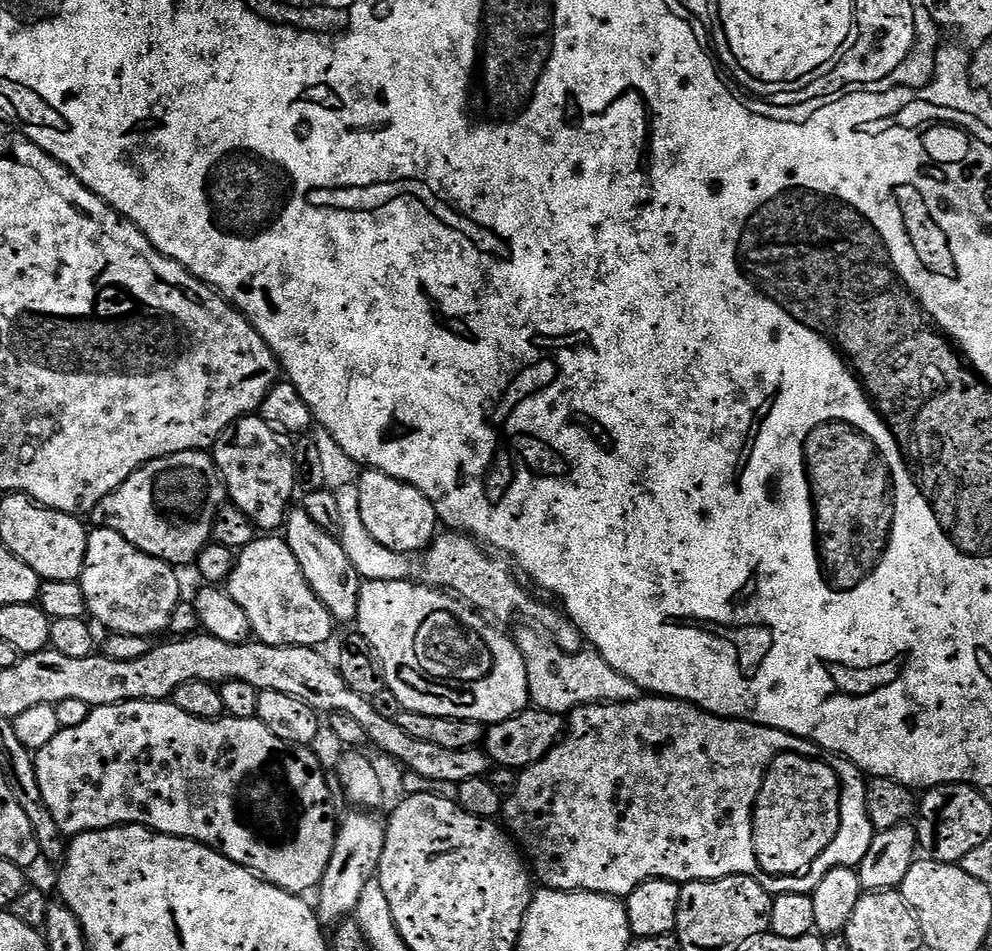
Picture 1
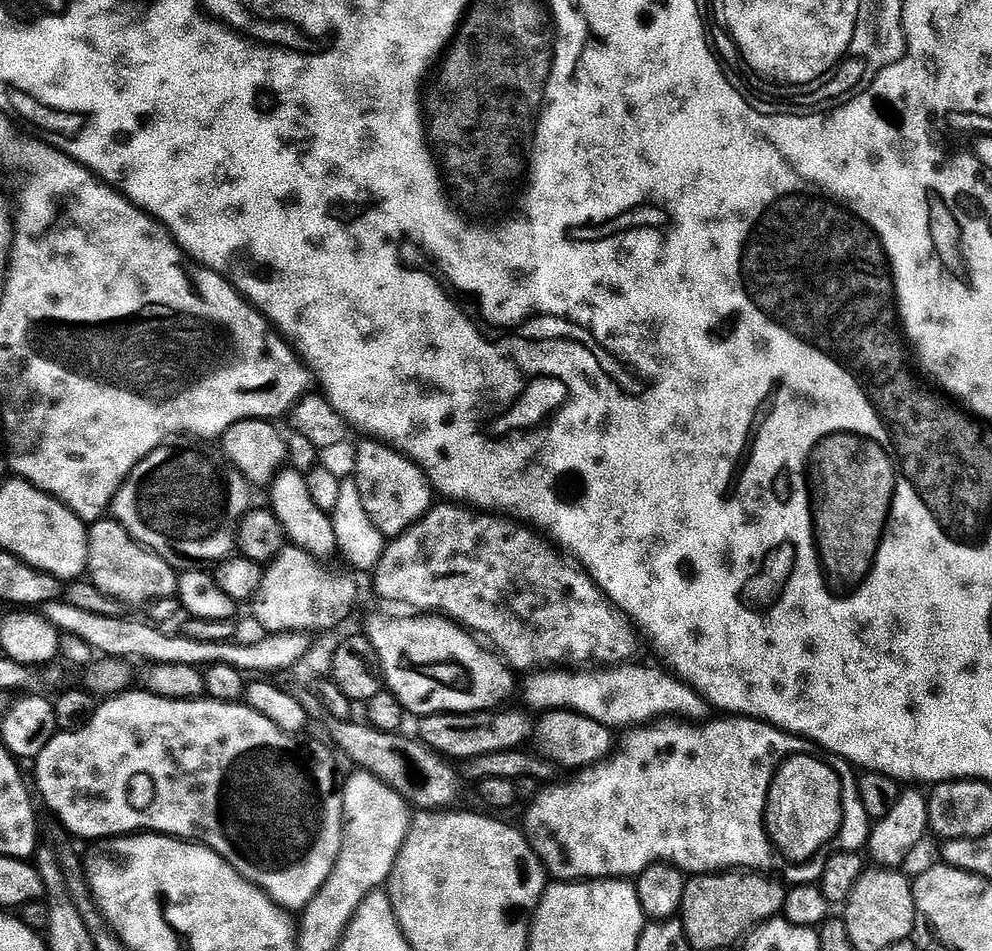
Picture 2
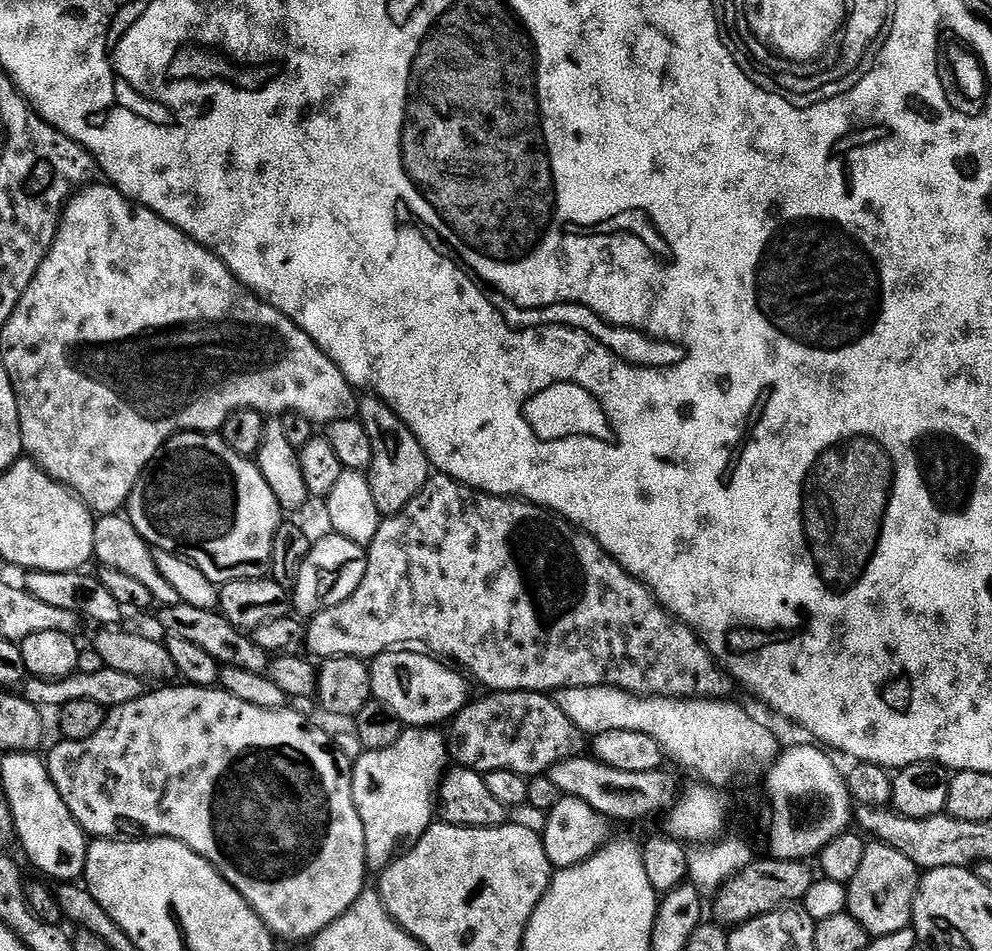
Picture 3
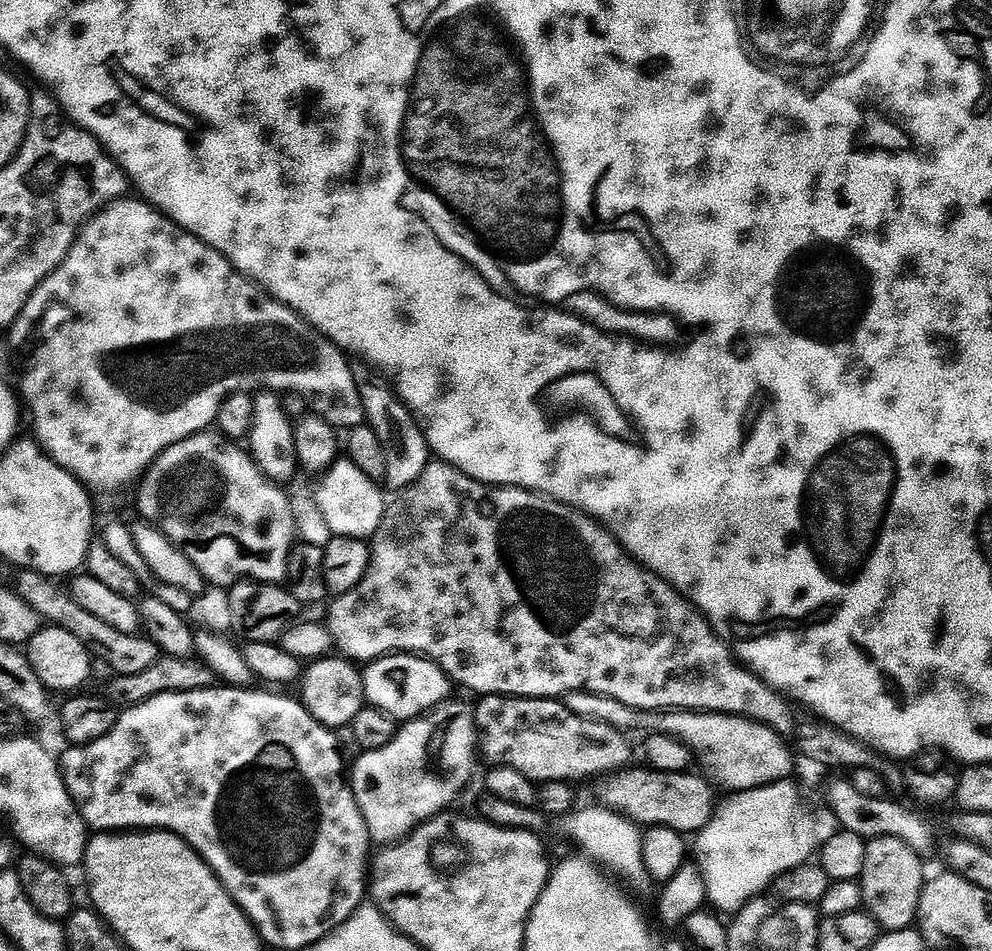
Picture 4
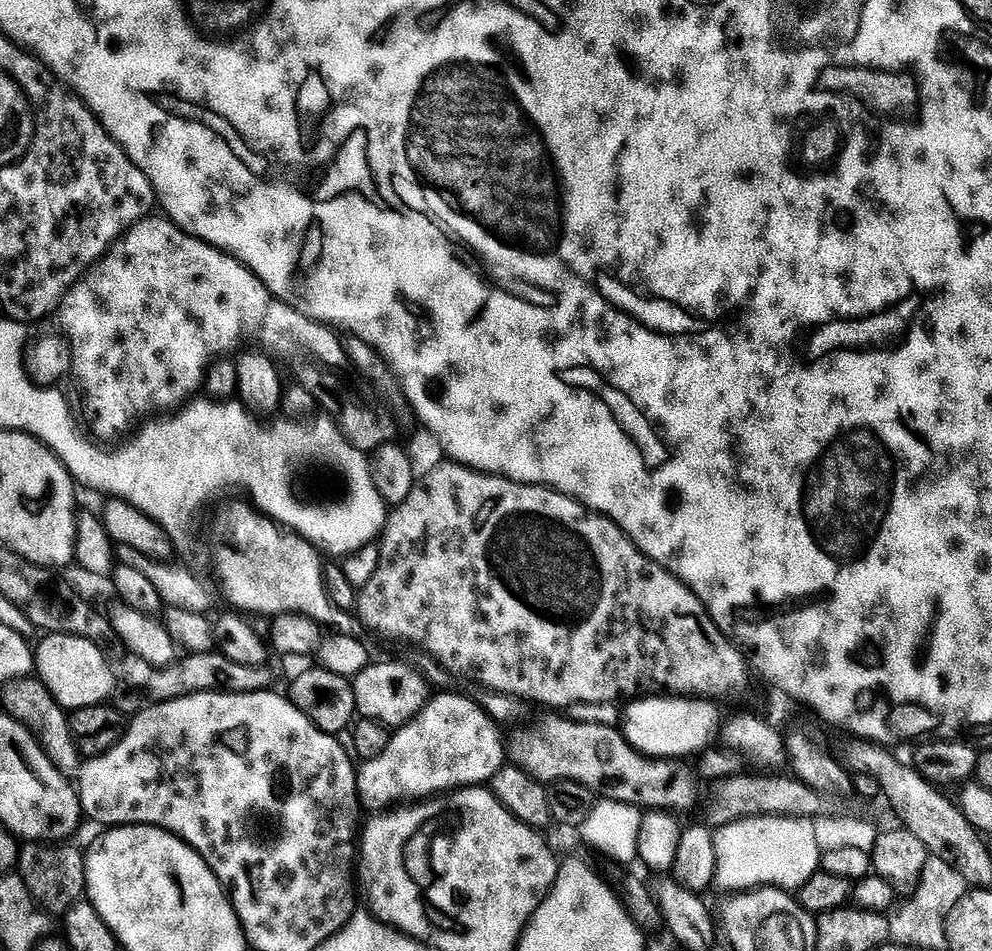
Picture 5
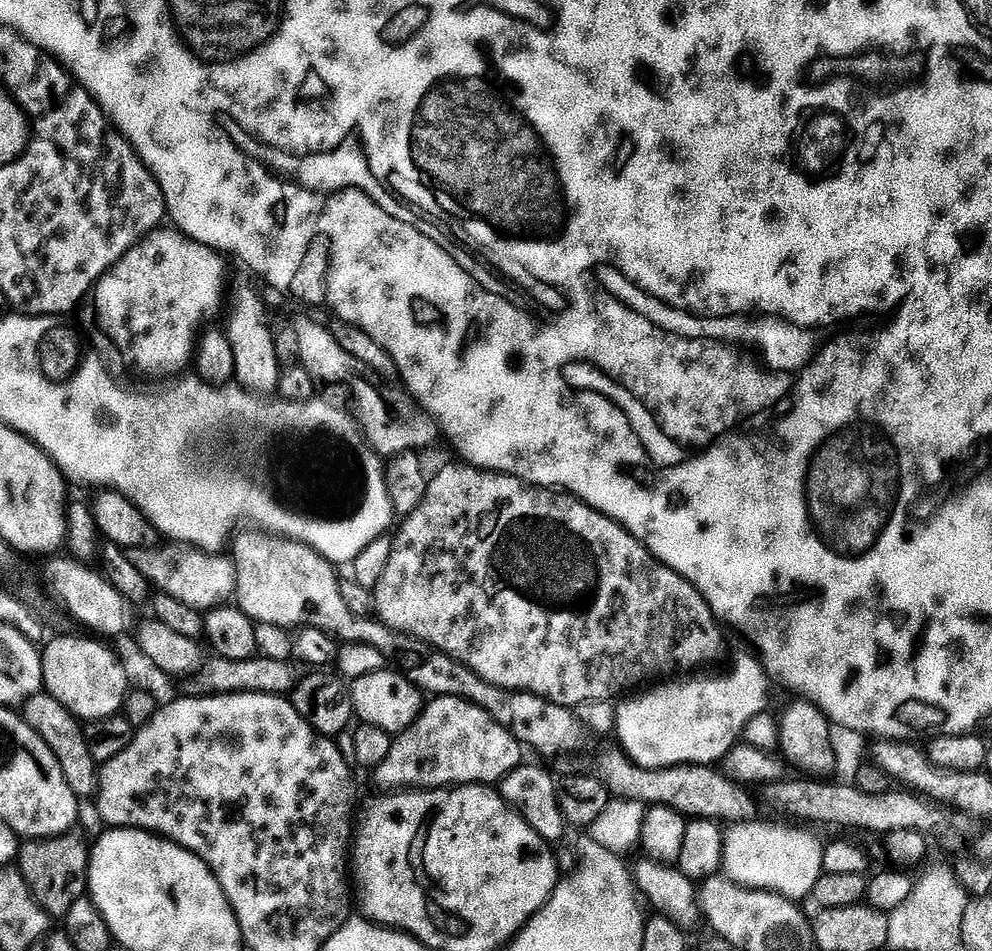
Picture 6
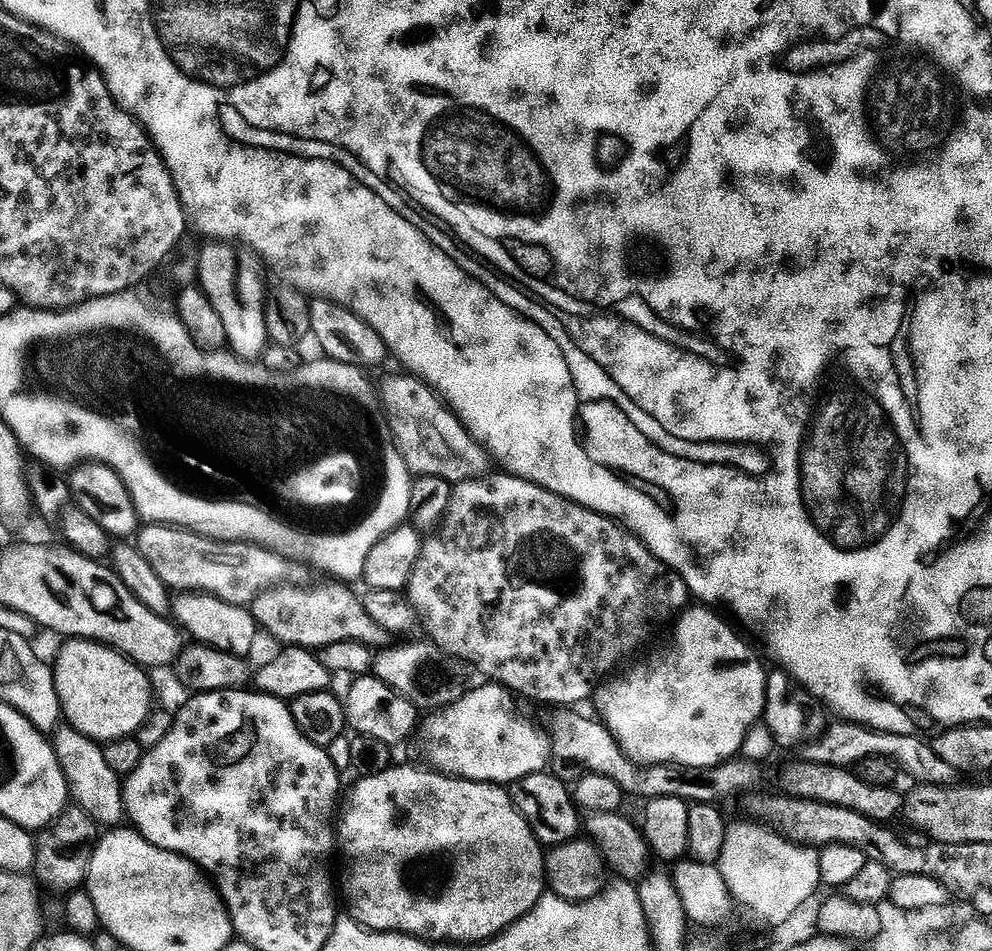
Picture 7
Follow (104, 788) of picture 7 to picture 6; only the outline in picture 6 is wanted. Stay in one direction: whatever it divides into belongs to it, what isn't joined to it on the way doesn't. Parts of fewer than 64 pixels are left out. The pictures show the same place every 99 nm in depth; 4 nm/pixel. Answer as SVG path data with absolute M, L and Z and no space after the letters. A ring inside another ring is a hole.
M45 691L23 705L22 715L24 721L44 739L46 746L50 746L54 758L58 758L58 766L62 766L62 774L73 794L77 798L95 797L98 792L98 765L96 759L90 754L85 725L77 720L70 710L66 710L62 702L58 702Z

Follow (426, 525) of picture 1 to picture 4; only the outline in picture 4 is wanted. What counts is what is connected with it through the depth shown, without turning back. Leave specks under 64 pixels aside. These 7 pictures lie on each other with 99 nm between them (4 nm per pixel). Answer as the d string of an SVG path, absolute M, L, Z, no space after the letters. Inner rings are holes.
M361 383L360 393L367 425L374 430L374 434L378 434L378 442L382 442L382 446L388 452L387 483L393 484L396 490L403 490L417 480L422 470L426 470L430 462L430 449L419 420L412 415L395 391L387 383L384 384Z

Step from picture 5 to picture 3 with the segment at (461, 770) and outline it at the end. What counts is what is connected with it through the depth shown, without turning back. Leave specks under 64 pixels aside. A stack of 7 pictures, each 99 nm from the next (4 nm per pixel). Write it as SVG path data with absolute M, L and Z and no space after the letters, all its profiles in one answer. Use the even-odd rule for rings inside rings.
M409 727L386 750L364 752L351 765L352 793L354 806L358 810L358 818L362 820L362 830L366 838L366 862L373 873L379 874L390 867L392 861L405 850L416 844L422 834L434 823L434 797L442 780L440 768L447 769L450 764L449 741L445 733L440 733L435 727Z

